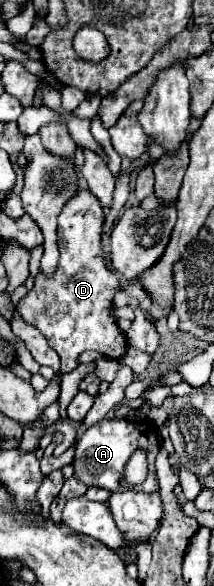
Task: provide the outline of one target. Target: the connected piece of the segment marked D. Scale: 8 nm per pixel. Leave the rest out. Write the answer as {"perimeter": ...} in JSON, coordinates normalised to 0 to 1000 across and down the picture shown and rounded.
{"perimeter":[[[374,326],[308,353],[299,363],[271,370],[271,425],[280,425],[280,445],[243,473],[206,469],[196,462],[159,476],[159,490],[93,510],[75,520],[93,541],[168,558],[234,585],[234,592],[280,606],[290,630],[280,637],[327,637],[346,633],[374,616],[364,609],[411,599],[449,596],[486,602],[495,609],[570,609],[589,599],[589,572],[551,561],[542,541],[523,538],[523,510],[561,490],[542,469],[505,459],[495,442],[486,442],[486,425],[477,425],[477,381],[486,381],[486,357],[449,336],[430,336],[421,326]]]}

